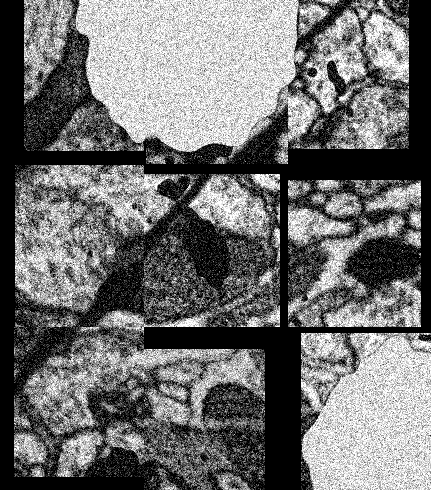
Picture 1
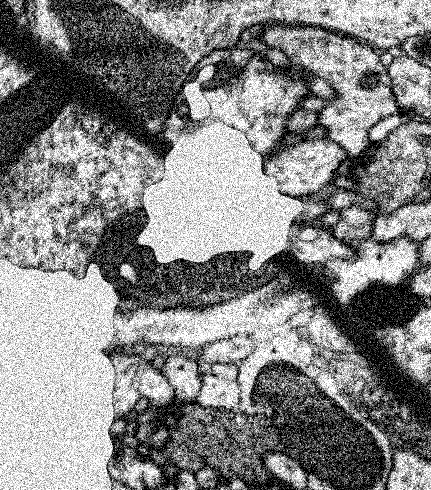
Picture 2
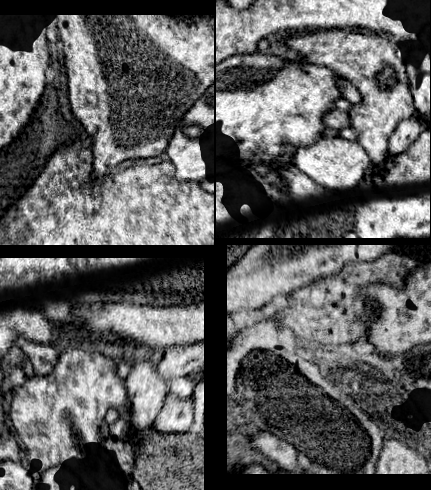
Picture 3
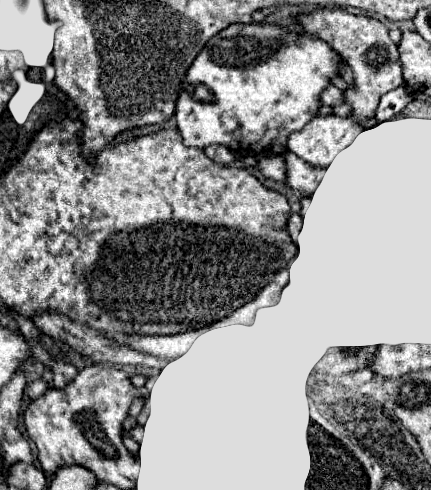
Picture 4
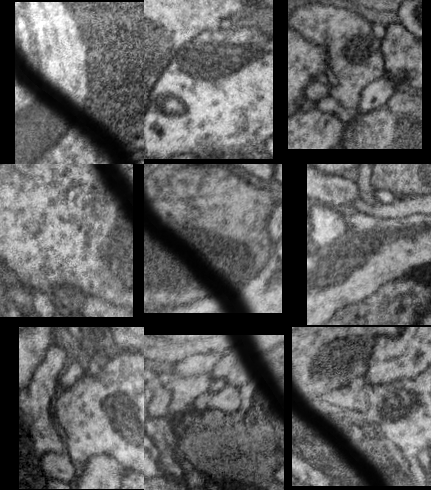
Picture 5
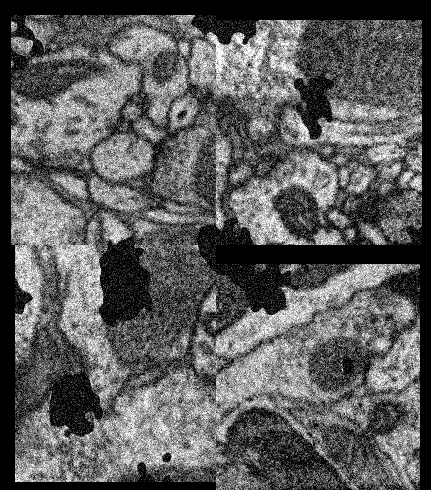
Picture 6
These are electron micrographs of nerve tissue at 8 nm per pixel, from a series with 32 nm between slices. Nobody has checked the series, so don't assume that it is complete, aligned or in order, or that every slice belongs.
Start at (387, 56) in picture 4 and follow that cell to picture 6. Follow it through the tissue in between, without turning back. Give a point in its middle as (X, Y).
(165, 78)

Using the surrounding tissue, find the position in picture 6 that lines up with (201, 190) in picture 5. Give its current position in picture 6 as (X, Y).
(22, 201)

